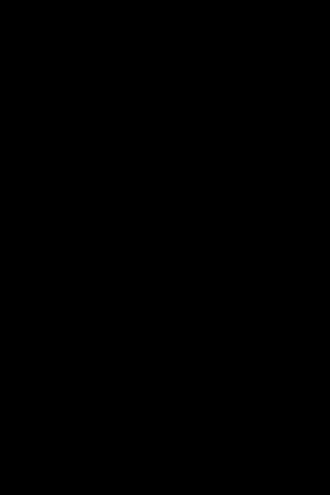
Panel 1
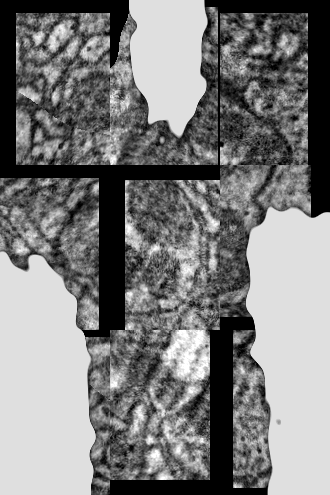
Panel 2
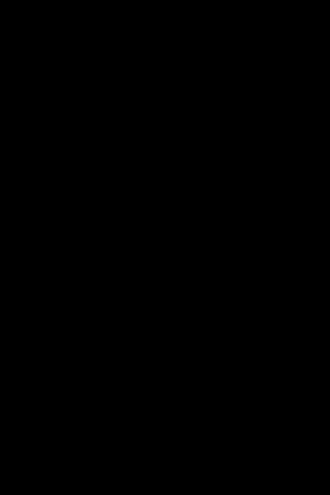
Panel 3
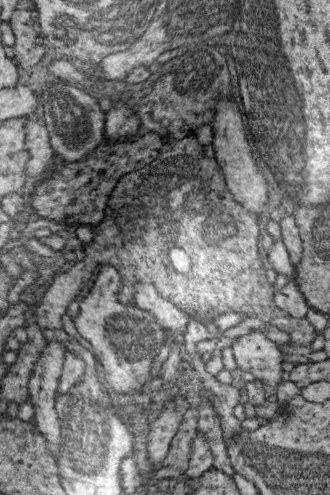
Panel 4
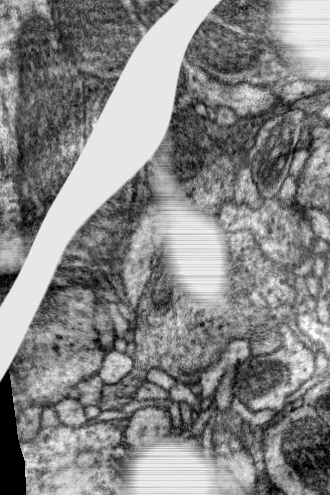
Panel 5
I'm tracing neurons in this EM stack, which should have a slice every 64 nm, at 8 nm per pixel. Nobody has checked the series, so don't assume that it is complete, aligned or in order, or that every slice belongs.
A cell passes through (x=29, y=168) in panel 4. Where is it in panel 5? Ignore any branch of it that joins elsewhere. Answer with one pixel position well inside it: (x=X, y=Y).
(x=300, y=157)

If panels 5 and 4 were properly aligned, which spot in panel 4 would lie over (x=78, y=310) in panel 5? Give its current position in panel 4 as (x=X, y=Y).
(x=309, y=239)

